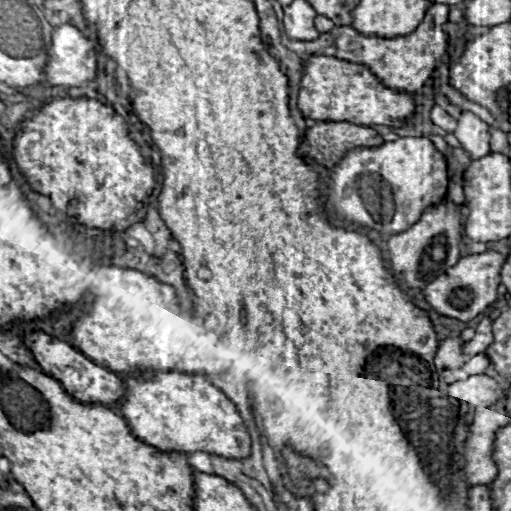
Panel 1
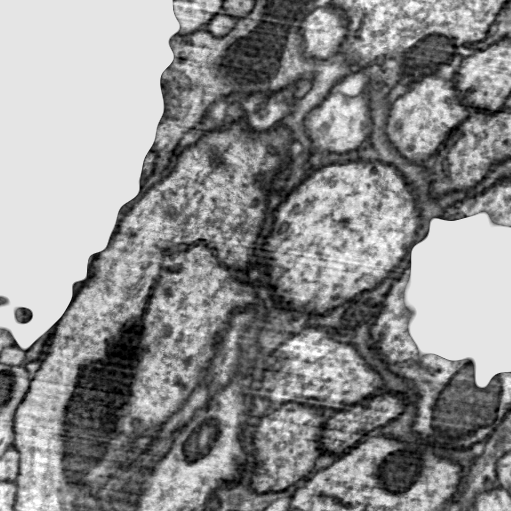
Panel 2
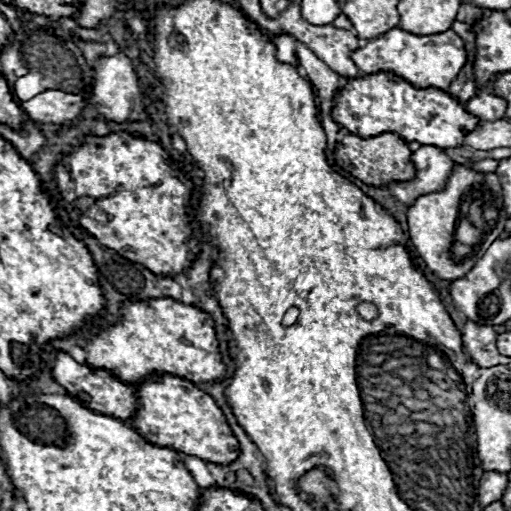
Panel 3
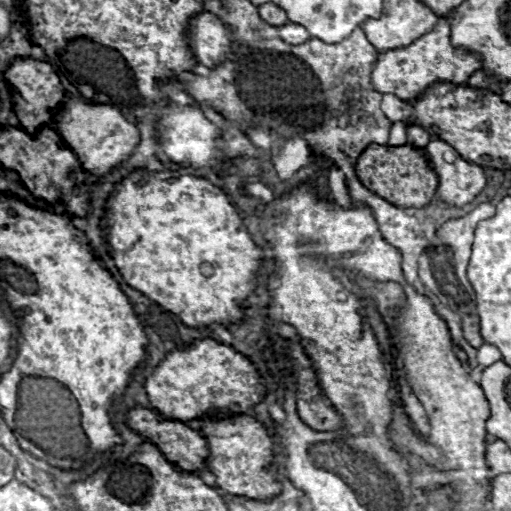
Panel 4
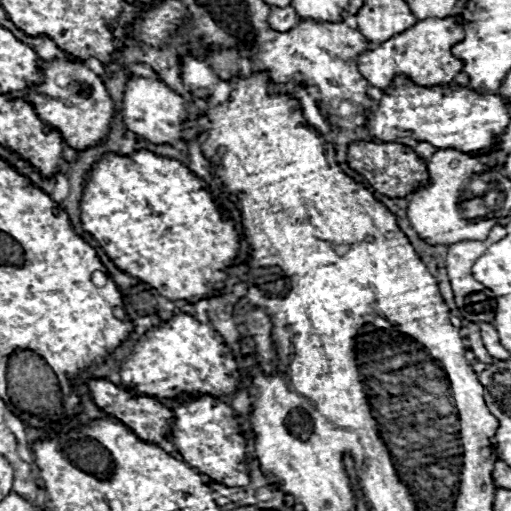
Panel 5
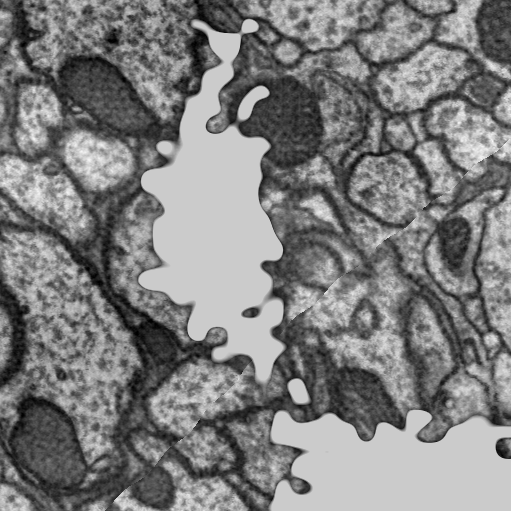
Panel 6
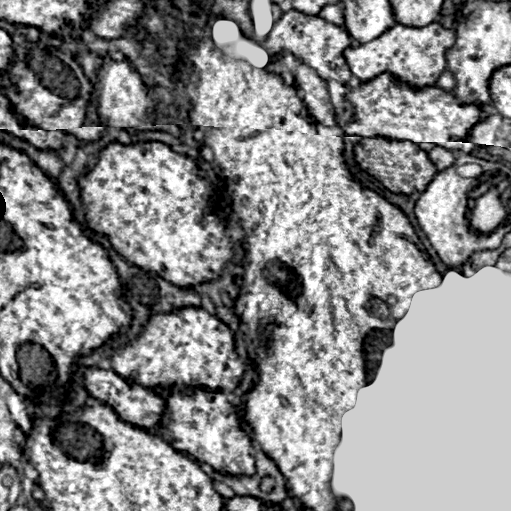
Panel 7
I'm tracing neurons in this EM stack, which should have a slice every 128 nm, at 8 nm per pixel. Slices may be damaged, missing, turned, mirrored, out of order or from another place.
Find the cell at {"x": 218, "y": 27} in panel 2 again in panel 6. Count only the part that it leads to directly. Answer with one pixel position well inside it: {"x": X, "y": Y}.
{"x": 288, "y": 53}

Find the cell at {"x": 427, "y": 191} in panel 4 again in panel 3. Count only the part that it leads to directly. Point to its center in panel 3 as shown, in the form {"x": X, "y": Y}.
{"x": 382, "y": 160}

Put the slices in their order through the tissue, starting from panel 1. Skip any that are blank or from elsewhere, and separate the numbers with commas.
1, 3, 7, 5, 2, 4, 6

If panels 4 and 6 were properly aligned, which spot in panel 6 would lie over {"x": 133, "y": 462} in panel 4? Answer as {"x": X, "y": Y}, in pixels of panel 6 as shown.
{"x": 122, "y": 471}

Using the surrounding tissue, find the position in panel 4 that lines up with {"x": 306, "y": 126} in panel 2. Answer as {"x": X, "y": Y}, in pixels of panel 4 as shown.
{"x": 204, "y": 126}

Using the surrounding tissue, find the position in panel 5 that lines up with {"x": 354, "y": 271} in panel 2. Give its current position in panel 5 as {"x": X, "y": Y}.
{"x": 156, "y": 271}

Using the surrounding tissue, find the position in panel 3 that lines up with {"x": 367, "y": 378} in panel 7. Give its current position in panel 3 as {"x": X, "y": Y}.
{"x": 355, "y": 377}

